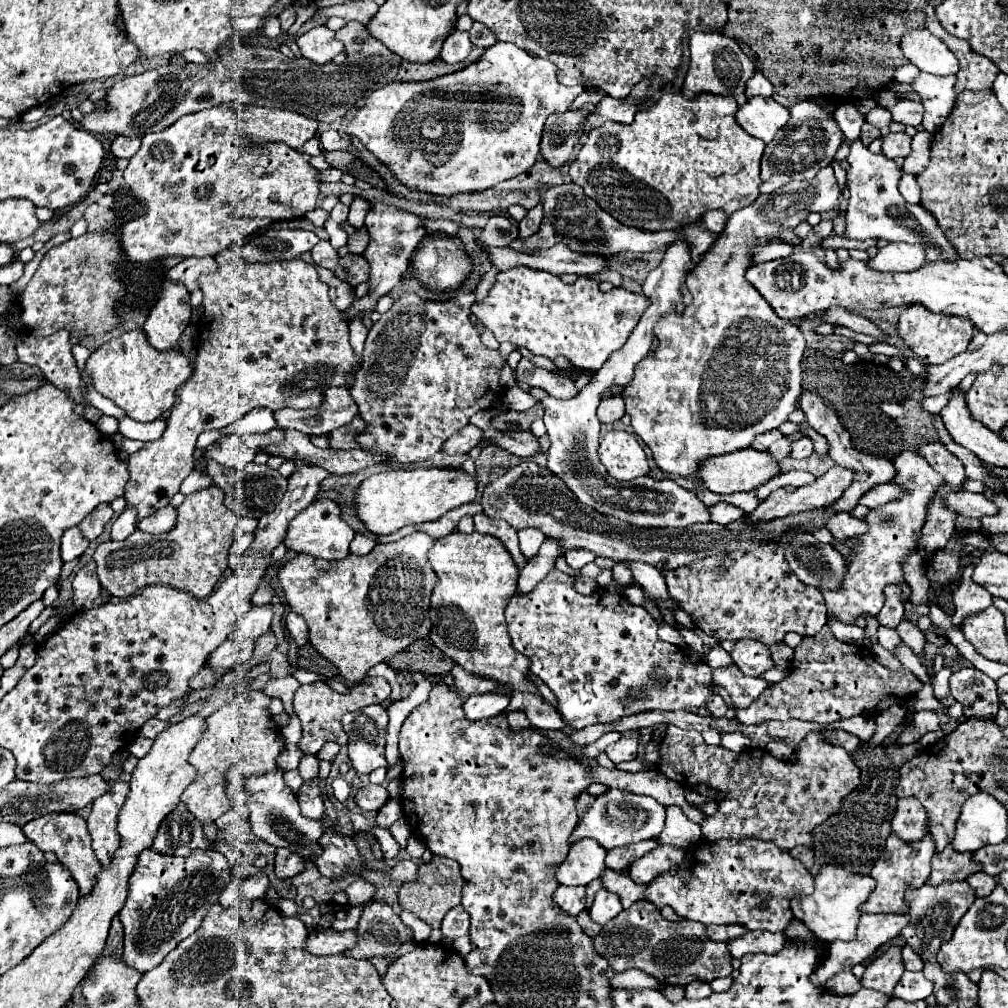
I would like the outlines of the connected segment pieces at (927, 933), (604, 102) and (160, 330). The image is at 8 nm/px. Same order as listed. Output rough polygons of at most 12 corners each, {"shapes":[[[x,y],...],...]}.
{"shapes":[[[967,881],[907,889],[901,937],[935,967],[975,901]],[[647,79],[635,87],[631,99],[605,95],[589,113],[583,131],[615,121],[633,123],[639,95],[647,93]],[[163,281],[143,327],[157,351],[179,351],[189,293]]]}

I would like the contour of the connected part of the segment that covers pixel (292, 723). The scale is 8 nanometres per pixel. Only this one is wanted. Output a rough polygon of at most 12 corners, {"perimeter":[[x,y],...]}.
{"perimeter":[[293,713],[281,727],[285,743],[299,743],[301,723]]}

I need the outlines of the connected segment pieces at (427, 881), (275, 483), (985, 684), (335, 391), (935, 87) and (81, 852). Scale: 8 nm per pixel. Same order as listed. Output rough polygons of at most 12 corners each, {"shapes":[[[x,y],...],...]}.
{"shapes":[[[447,857],[419,865],[399,905],[433,929],[461,903],[463,877]],[[207,461],[207,471],[239,517],[271,513],[287,479],[267,465],[243,473]],[[975,667],[949,677],[965,717],[995,719],[997,685]],[[329,387],[317,409],[279,409],[279,427],[329,435],[353,421],[355,401]],[[919,73],[911,81],[925,107],[925,131],[947,121],[955,75]],[[77,813],[33,819],[23,833],[91,891],[99,861]]]}

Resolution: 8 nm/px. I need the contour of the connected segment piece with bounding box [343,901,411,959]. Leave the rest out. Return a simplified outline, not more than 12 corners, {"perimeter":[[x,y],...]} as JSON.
{"perimeter":[[387,903],[365,905],[355,959],[391,955],[411,939]]}

